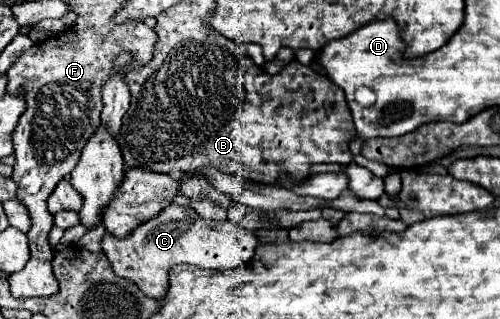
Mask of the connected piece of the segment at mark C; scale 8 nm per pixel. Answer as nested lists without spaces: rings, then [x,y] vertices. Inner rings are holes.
[[[177,203],[169,205],[165,213],[153,217],[145,225],[139,225],[129,237],[117,239],[105,233],[101,249],[107,255],[113,271],[133,281],[145,295],[163,301],[169,289],[169,269],[179,263],[189,263],[203,269],[227,271],[247,263],[253,257],[255,247],[259,245],[257,237],[251,231],[245,231],[231,221],[205,221],[193,209],[183,209]],[[241,235],[241,241],[239,241]]]

